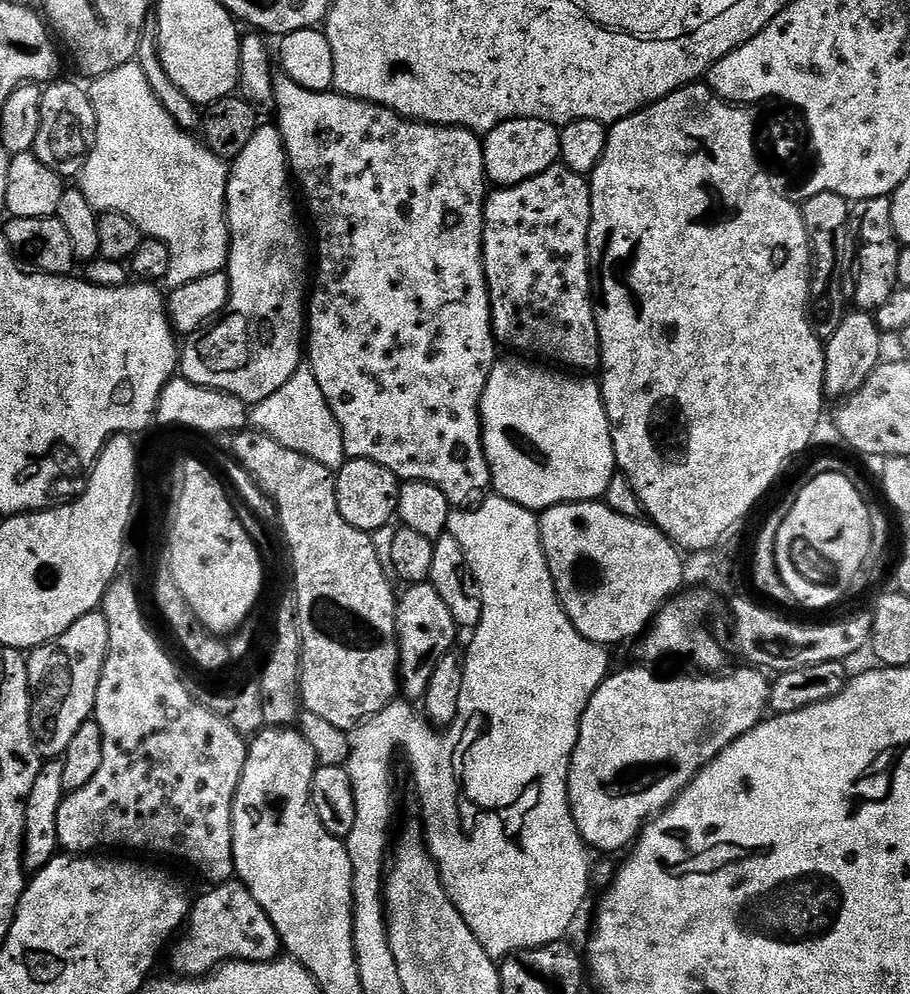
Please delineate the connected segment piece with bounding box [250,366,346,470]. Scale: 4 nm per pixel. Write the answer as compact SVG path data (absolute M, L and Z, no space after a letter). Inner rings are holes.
M302 366L278 390L278 394L270 394L250 412L250 424L255 431L274 438L286 450L294 450L298 454L306 454L306 458L314 458L314 462L322 462L322 466L333 470L344 465L344 443L342 430L322 394L322 386L318 386L318 378L314 378L311 367Z

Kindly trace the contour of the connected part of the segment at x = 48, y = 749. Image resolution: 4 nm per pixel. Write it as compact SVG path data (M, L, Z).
M103 611L88 612L66 634L62 634L41 648L31 649L27 657L28 689L32 692L32 737L36 752L45 761L63 757L74 734L85 722L93 719L96 710L98 682L102 678L102 666L106 662L110 630L106 626Z

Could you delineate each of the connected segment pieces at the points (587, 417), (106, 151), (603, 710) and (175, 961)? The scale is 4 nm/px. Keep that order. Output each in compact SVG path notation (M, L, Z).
M501 359L493 366L480 403L484 457L492 475L491 491L537 514L559 504L581 504L583 500L599 501L610 486L610 478L618 472L612 427L599 383L595 379L592 381L592 378L565 374L536 362L523 364L520 361L523 359L512 359L516 360Z
M133 62L118 66L118 70L110 70L110 74L95 77L91 84L90 95L94 106L94 114L96 115L96 137L92 139L92 148L88 151L84 168L80 171L78 177L78 187L80 191L86 194L86 202L90 202L90 206L94 206L97 214L117 212L126 218L130 218L130 222L134 222L134 226L138 226L138 230L147 239L162 242L166 246L166 250L170 250L170 270L166 281L169 289L186 286L186 282L198 282L198 278L206 278L206 274L225 271L228 267L226 186L228 185L229 165L225 161L219 160L208 148L205 148L197 137L195 140L192 137L195 135L189 134L185 129L176 125L174 120L170 118L170 114L166 114L166 110L158 102L154 90L150 90L150 82L146 82L146 74L142 74L139 63Z
M740 666L740 669L733 676L724 675L696 674L696 677L676 676L673 680L667 680L664 676L655 676L648 668L624 668L621 672L613 671L600 683L598 690L594 690L594 694L582 714L582 722L578 730L578 742L574 746L574 754L570 762L570 774L568 775L568 801L574 818L574 826L578 826L578 834L584 839L584 843L589 849L595 850L597 848L600 852L622 851L621 853L623 853L629 846L635 845L645 824L655 820L661 812L665 812L692 785L692 780L711 760L718 758L718 754L722 754L736 740L742 738L750 730L757 728L761 720L765 719L766 713L769 711L769 677L763 671L752 666Z
M233 878L227 884L207 890L201 900L193 903L182 935L171 945L172 968L177 977L203 978L229 962L248 960L252 964L266 964L281 955L280 935L274 930L266 910L254 902L247 886Z

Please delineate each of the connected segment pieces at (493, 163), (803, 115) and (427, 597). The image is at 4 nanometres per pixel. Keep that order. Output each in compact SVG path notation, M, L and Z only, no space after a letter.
M507 120L487 133L482 143L485 177L502 188L526 182L560 160L560 128L541 120Z
M784 96L757 97L752 126L752 150L766 178L770 178L770 186L774 186L774 194L786 198L792 204L804 205L809 198L806 195L807 186L819 175L823 163L807 109Z
M427 582L409 584L398 596L396 606L396 633L400 647L400 687L409 701L423 701L426 686L430 686L430 674L442 657L453 651L452 643L456 640L458 629L446 602L438 595L438 590Z

